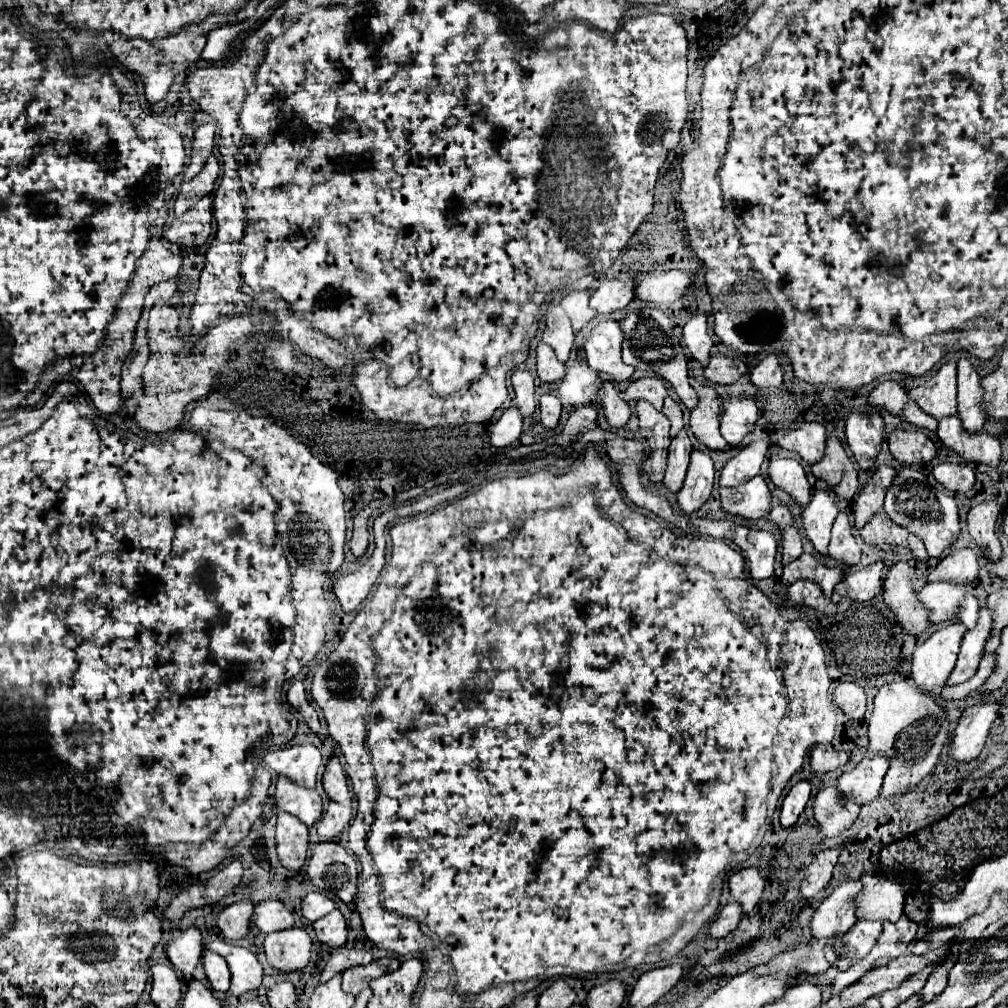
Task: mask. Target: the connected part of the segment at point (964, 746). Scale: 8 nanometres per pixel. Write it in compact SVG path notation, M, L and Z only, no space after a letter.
M999 699L981 701L973 707L967 707L953 733L949 756L957 761L973 761L975 757L979 757L981 749L985 747L989 727L997 719L999 709L1001 709Z

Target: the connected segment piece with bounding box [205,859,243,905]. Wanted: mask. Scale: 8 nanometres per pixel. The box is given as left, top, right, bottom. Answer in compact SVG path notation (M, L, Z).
M231 861L229 865L225 865L221 871L217 871L211 879L205 881L205 889L207 889L207 899L205 903L217 903L221 897L225 897L239 881L243 875L243 867L241 861Z

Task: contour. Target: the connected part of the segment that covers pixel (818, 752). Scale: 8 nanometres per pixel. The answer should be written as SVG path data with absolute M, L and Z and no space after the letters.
M817 745L811 751L811 769L815 773L827 773L837 769L839 765L845 765L849 761L849 755L845 751L837 751L827 745Z

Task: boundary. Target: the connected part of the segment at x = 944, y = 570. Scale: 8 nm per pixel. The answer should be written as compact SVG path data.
M957 549L951 555L947 555L929 575L929 581L941 581L951 579L957 583L973 583L979 573L979 559L975 549Z

